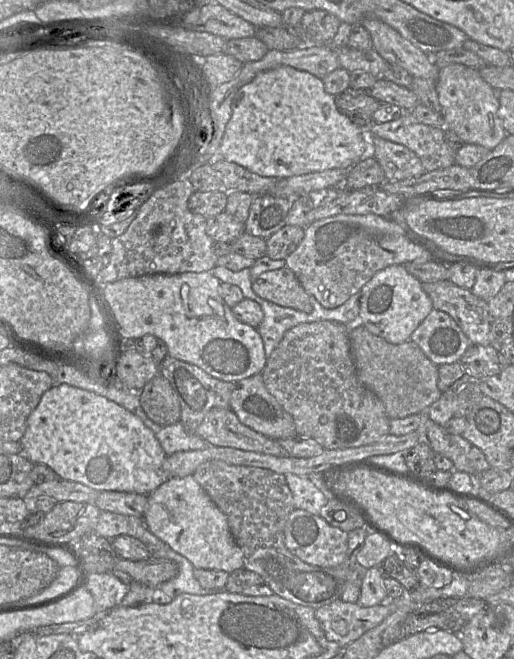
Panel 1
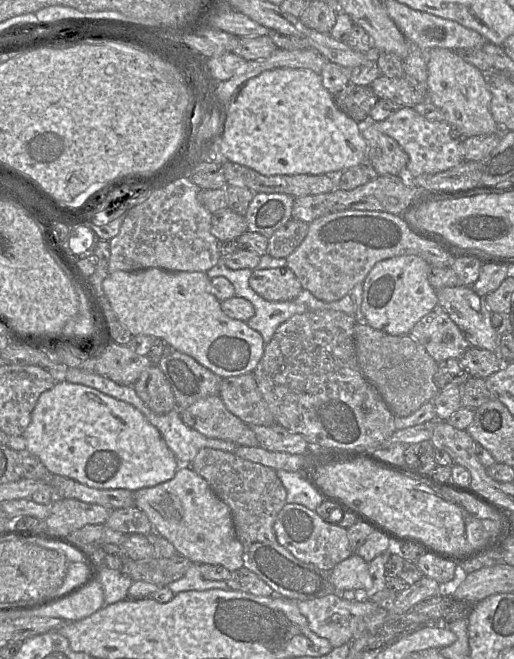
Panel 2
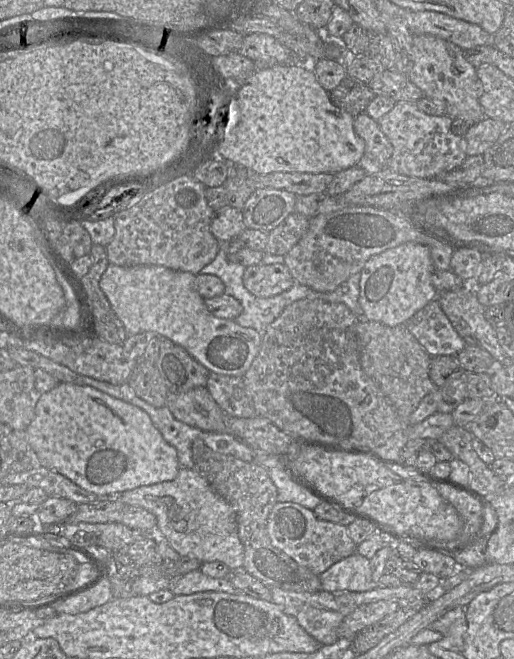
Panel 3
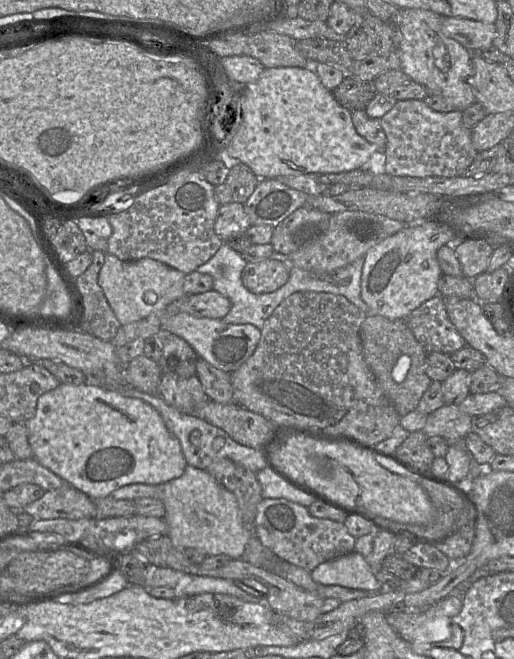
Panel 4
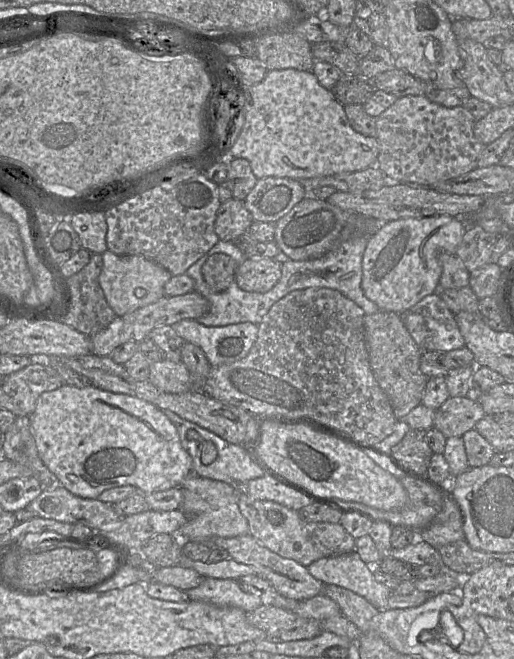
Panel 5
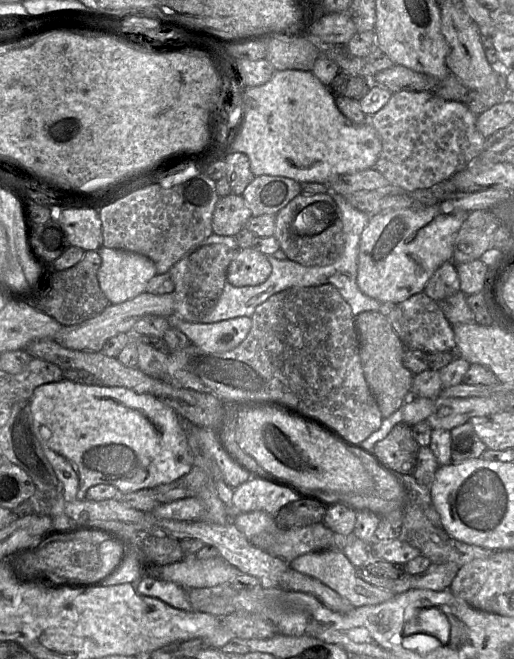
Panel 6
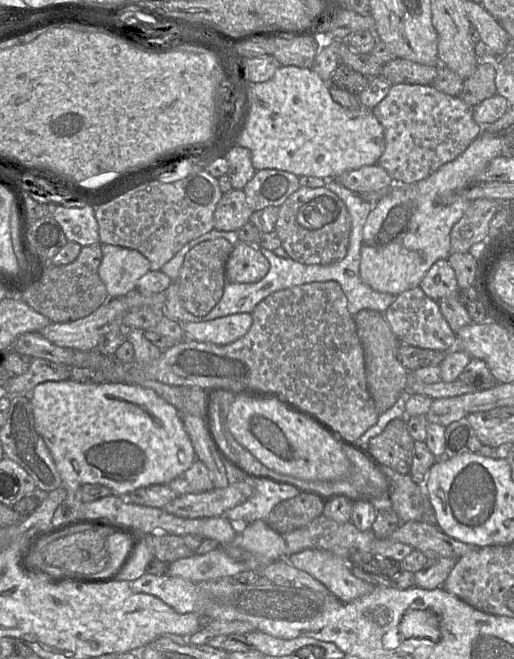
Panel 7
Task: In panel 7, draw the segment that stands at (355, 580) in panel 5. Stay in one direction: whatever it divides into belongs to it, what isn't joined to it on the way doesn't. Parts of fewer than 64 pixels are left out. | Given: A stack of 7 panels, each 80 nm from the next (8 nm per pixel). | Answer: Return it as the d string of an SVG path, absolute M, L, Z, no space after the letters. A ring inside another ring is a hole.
M318 548L305 549L290 555L287 561L295 568L321 581L330 593L343 602L354 601L375 588L370 583L355 577L350 564L329 551Z

